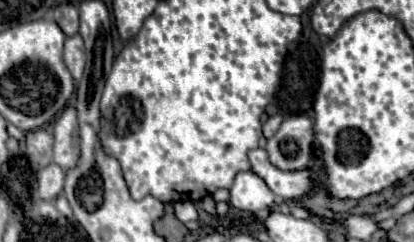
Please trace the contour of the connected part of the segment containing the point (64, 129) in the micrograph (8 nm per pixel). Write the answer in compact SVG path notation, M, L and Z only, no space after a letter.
M67 107L53 125L53 161L63 169L75 165L75 157L79 157L79 127L75 109Z

